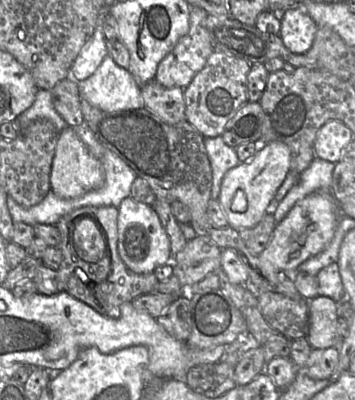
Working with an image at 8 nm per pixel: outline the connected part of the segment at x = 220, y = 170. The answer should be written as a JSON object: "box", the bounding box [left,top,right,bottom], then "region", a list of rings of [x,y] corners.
{"box":[204,136,240,200],"region":[[[221,136],[204,138],[204,145],[212,170],[211,199],[218,200],[224,175],[240,161],[235,148],[226,145]]]}

